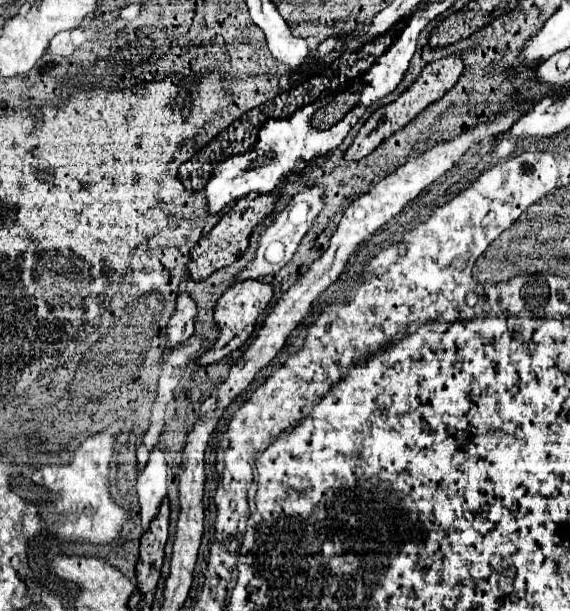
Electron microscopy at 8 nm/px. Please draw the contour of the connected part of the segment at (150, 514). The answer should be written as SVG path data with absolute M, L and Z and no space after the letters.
M155 447L151 451L147 467L143 467L143 471L139 473L135 489L141 505L141 525L143 529L147 529L149 521L157 515L163 497L167 495L167 463L163 447Z

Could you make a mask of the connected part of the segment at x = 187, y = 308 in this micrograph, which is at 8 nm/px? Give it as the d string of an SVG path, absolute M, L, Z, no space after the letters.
M185 275L179 285L177 311L171 317L171 321L167 323L167 339L169 339L167 347L179 347L193 335L193 323L197 317L197 301L193 299L193 295L187 289L189 281L191 279L187 279L187 275Z

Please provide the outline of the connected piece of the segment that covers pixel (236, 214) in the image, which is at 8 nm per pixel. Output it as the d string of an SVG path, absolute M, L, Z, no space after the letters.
M279 189L267 193L267 195L247 195L243 199L239 199L229 211L227 215L221 217L221 221L211 229L211 233L207 233L199 245L191 251L191 261L187 265L189 275L193 281L201 281L205 277L209 277L213 271L231 265L237 257L241 257L245 253L245 249L249 247L249 237L253 233L253 229L261 223L265 223L269 219L269 215L275 209L275 201L279 199Z

